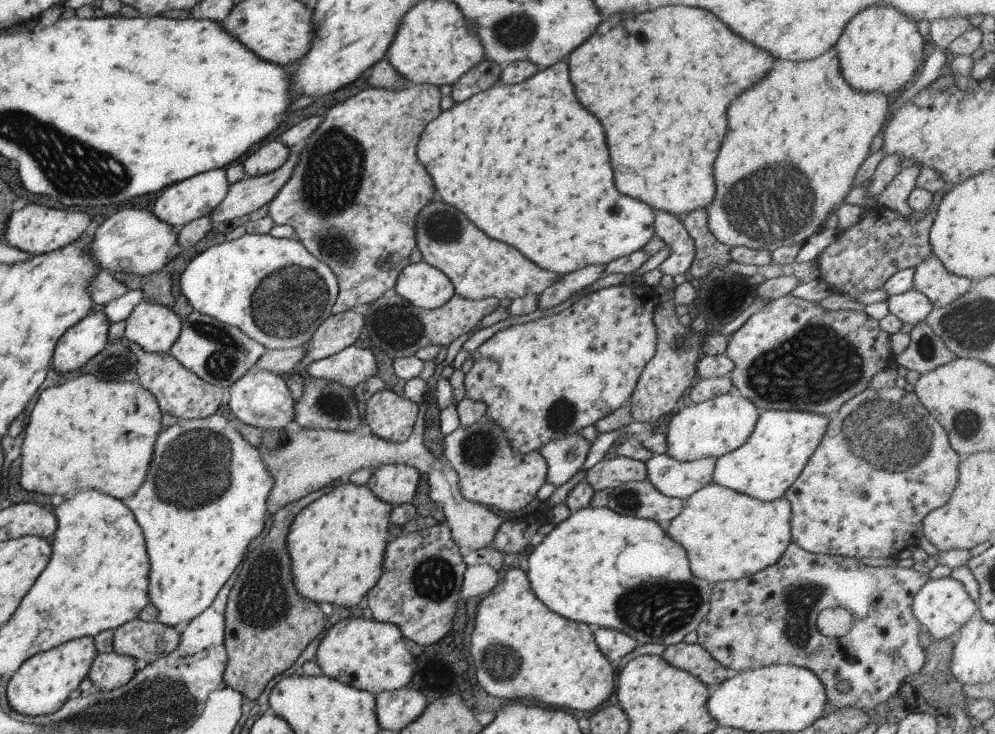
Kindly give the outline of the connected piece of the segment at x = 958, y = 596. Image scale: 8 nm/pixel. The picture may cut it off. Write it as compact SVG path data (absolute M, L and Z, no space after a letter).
M949 577L927 581L914 596L911 610L916 622L922 627L923 634L933 639L953 638L955 632L978 612L976 601L969 596L965 587Z

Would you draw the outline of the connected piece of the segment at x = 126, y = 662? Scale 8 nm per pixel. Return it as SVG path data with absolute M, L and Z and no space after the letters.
M115 651L99 653L91 663L87 678L98 689L110 691L124 685L137 671L132 656Z

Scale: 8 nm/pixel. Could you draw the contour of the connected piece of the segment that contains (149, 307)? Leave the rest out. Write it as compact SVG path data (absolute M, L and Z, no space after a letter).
M141 301L125 320L123 340L127 344L138 344L148 353L169 354L171 345L177 340L181 331L181 319L171 311L171 308L167 310L164 306Z

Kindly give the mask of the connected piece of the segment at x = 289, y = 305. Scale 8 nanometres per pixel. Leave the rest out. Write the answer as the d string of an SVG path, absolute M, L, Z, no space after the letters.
M269 233L247 234L238 238L237 240L213 245L207 248L202 253L196 255L189 263L186 264L184 271L179 278L179 293L183 294L188 303L192 306L193 311L213 317L215 320L222 323L236 326L242 330L251 340L262 344L266 349L292 349L304 345L315 332L315 329L321 322L323 322L329 315L331 315L331 307L335 302L338 293L338 282L331 269L322 263L318 258L310 255L305 247L296 239L280 239L271 236Z

